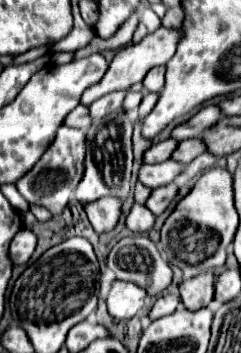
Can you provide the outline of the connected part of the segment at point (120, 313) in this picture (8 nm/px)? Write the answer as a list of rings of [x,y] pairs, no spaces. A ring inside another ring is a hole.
[[[114,280],[112,282],[112,288],[110,288],[110,294],[106,298],[108,312],[116,320],[132,318],[146,304],[146,296],[148,294],[138,284],[128,284],[128,282]]]

